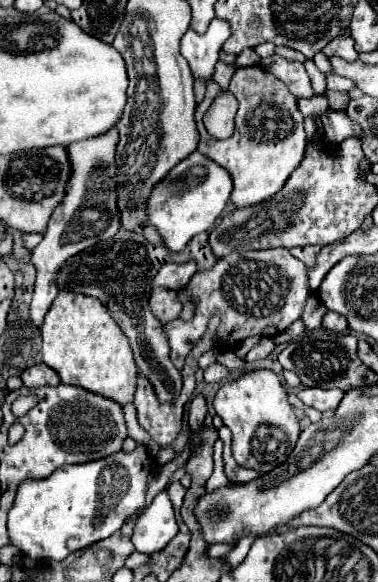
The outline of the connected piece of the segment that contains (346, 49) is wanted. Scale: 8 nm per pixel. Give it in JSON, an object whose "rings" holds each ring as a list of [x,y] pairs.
{"rings":[[[337,37],[335,41],[331,41],[331,45],[327,45],[323,49],[323,53],[327,57],[343,57],[345,61],[355,61],[359,59],[359,53],[353,47],[353,39],[351,37]]]}

